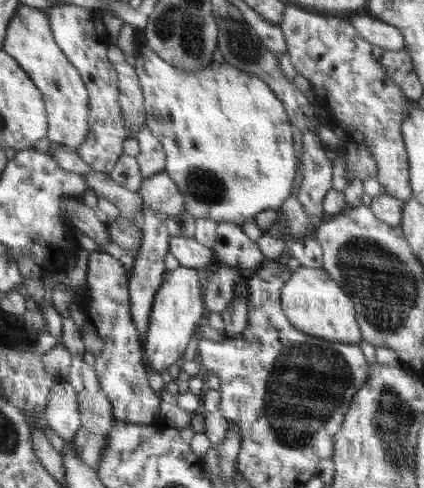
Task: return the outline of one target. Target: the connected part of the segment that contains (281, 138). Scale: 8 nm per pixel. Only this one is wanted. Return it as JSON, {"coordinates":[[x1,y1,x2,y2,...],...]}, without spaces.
{"coordinates":[[146,45,139,53,134,53,135,71,138,75,139,85,144,95,145,121,144,126,152,131,152,135,160,140,161,146,166,154,165,172,171,177,172,181,178,185,179,192,184,196,186,202,186,212,195,219,208,217,216,222,227,220,237,225,243,225,249,218,255,217,265,209,279,210,280,206,290,197,293,190,293,181,297,172,294,155,292,131,287,112,283,107,283,102,275,96,271,88,257,77,255,74,243,72,237,67,224,62,218,63,213,60,205,68,199,70,181,70,167,61,163,61,151,48]]}

